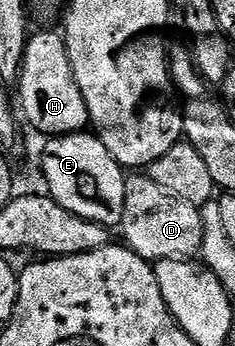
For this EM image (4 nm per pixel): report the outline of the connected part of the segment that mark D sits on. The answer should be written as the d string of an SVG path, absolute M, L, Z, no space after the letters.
M132 174L125 185L122 242L130 247L133 253L148 261L194 260L202 249L202 219L199 210L200 208L189 201L169 193L169 189L161 189L161 185L147 178L146 174Z

